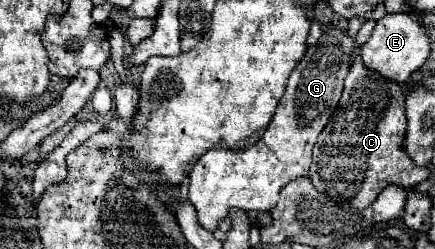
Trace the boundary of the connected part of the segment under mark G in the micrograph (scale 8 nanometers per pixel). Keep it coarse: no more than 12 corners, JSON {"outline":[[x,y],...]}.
{"outline":[[324,31],[266,133],[212,147],[188,199],[214,231],[232,207],[270,211],[308,177],[356,39]]}

